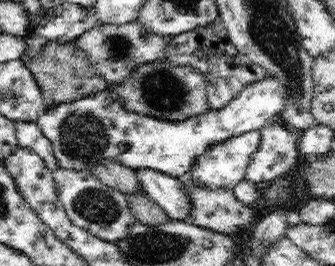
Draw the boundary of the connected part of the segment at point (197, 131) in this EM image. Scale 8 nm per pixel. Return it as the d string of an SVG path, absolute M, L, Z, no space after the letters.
M267 76L262 81L252 83L250 86L242 89L237 97L220 110L206 111L203 115L193 116L185 121L172 122L163 121L150 117L128 112L122 103L114 96L112 89L96 92L84 99L60 103L56 106L48 106L44 115L40 115L37 121L42 135L45 135L52 144L52 151L56 157L57 164L62 168L72 168L76 171L91 172L94 164L111 159L117 161L135 172L140 167L150 167L156 171L172 178L179 178L192 171L191 167L195 165L195 159L204 152L210 150L215 143L227 141L228 138L245 134L247 131L259 131L266 124L273 123L278 119L279 114L286 106L287 95L284 94L285 84L278 79Z

